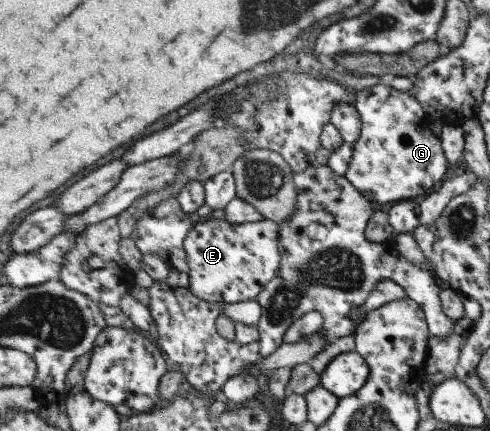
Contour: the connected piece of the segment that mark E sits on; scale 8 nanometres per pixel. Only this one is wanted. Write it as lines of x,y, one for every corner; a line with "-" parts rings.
208,220
198,223
185,242
190,270
190,292
210,302
246,302
255,300
264,287
279,274
283,261
280,231
275,221
230,223

